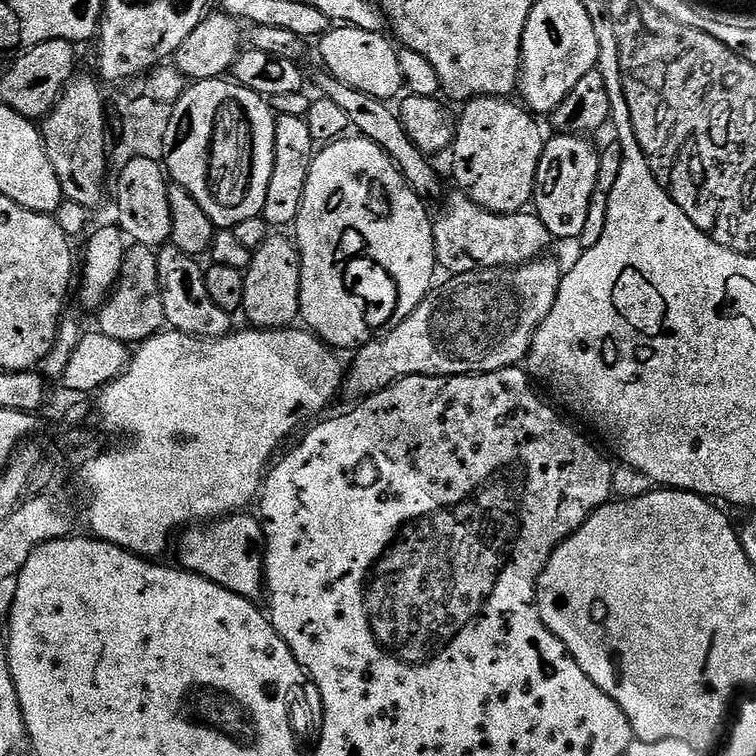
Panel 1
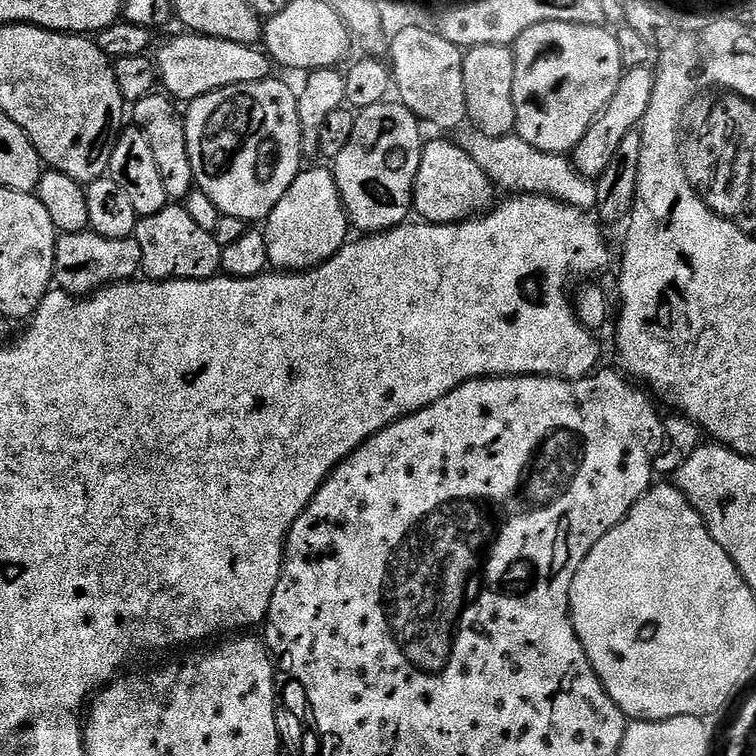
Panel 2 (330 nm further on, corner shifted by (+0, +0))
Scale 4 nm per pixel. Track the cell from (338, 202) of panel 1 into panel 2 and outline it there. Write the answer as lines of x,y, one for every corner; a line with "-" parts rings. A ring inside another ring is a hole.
399,102
370,106
357,115
350,142
346,142
342,154
338,154
331,165
349,225
355,231
357,228
357,233
387,232
409,219
414,208
412,191
422,147
420,128
421,121

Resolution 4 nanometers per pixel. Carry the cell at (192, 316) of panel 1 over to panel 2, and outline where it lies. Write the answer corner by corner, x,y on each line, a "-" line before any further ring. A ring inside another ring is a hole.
169,203
168,207
158,210
158,214
139,217
134,238
138,246
142,246
140,272
149,280
209,280
220,272
221,246
216,241
215,232
202,230
179,203

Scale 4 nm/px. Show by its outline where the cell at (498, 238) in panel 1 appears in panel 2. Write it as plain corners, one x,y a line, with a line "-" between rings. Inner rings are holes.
432,140
420,150
418,174
412,191
414,212
421,221
429,224
461,224
491,209
494,185
482,166
460,148
459,143
448,140

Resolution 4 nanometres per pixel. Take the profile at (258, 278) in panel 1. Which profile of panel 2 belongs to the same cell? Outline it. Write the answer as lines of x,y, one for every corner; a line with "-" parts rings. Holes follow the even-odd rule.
305,167
294,178
290,190
274,206
262,231
266,238
268,262
281,272
307,272
325,264
338,250
349,243
350,225
342,198
338,194
331,167

